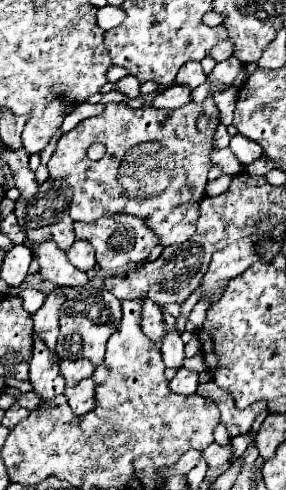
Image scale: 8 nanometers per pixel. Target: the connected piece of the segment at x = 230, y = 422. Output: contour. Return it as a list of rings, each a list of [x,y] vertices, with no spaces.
[[[212,381],[206,383],[206,385],[200,385],[198,393],[208,397],[208,399],[212,399],[218,405],[218,409],[220,409],[220,423],[228,429],[228,433],[232,437],[248,433],[254,417],[260,411],[266,409],[266,403],[262,403],[262,401],[258,401],[254,405],[248,405],[246,409],[236,409],[234,407],[234,399],[230,399],[230,395],[226,395],[226,391],[218,391],[218,387],[214,387]]]

